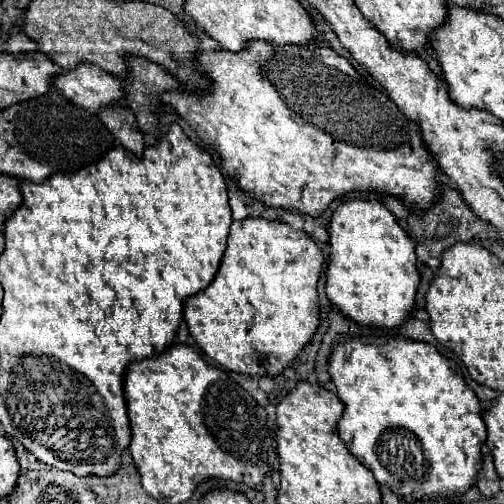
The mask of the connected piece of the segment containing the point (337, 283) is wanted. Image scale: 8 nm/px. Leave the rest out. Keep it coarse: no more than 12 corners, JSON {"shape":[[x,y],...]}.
{"shape":[[379,202],[329,224],[327,296],[399,328],[421,282],[415,242]]}

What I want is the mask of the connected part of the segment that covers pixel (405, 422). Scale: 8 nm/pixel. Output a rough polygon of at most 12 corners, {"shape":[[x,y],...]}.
{"shape":[[339,336],[339,436],[399,498],[477,482],[485,422],[459,366]]}

